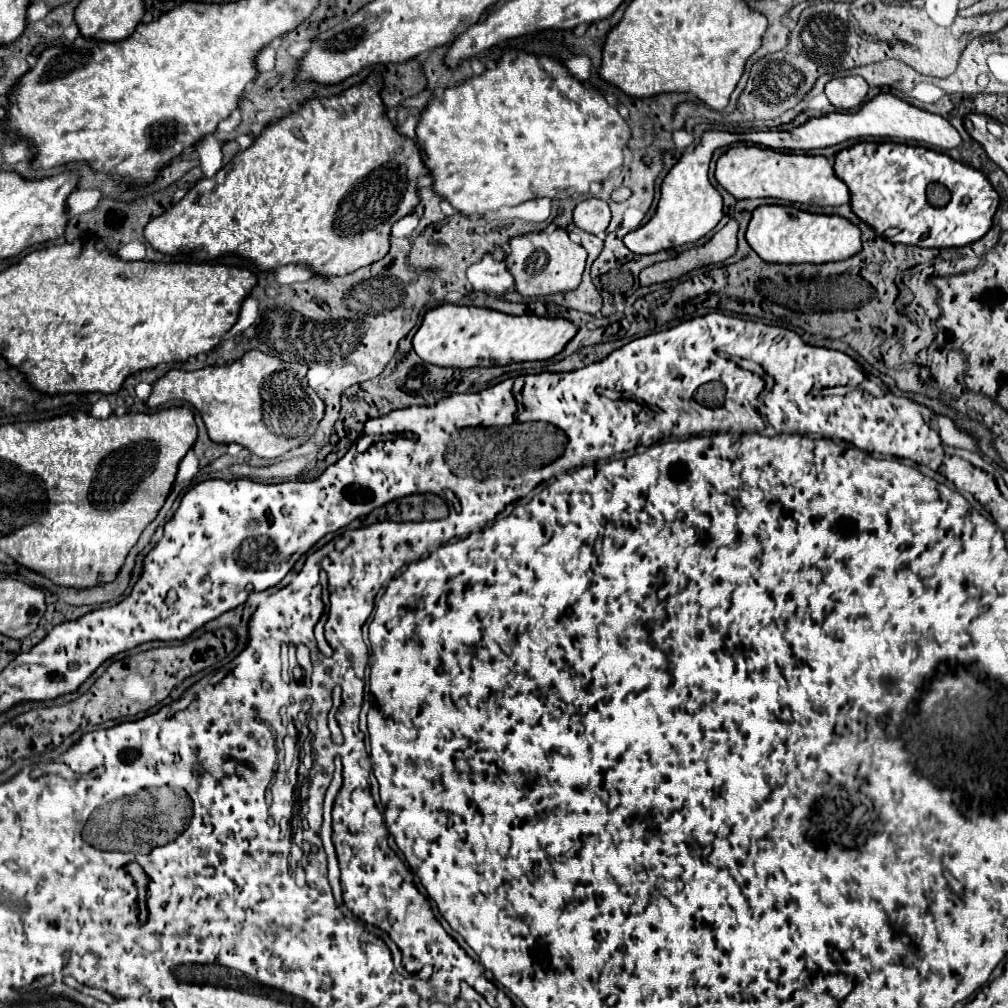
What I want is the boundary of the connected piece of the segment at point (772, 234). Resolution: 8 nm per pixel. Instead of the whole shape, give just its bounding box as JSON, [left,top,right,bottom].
[747,206,861,264]

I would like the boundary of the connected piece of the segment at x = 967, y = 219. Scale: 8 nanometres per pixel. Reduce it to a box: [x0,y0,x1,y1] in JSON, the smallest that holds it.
[833,142,999,248]

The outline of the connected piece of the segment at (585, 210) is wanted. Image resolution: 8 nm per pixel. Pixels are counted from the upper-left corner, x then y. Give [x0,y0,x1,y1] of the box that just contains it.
[573,198,611,234]

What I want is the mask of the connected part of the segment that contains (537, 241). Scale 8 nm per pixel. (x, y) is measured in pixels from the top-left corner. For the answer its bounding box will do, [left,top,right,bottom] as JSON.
[505,228,587,296]

